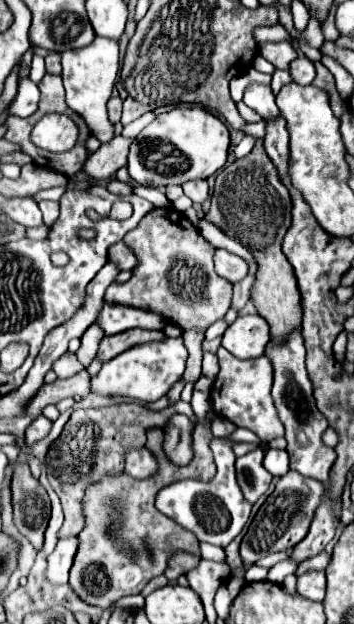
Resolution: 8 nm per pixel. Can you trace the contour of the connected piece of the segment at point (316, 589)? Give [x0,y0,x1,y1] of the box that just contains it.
[297,571,325,601]

